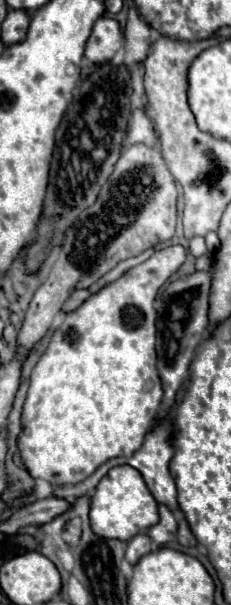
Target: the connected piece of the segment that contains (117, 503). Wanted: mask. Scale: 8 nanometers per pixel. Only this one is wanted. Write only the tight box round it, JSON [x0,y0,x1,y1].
[90,464,158,540]

